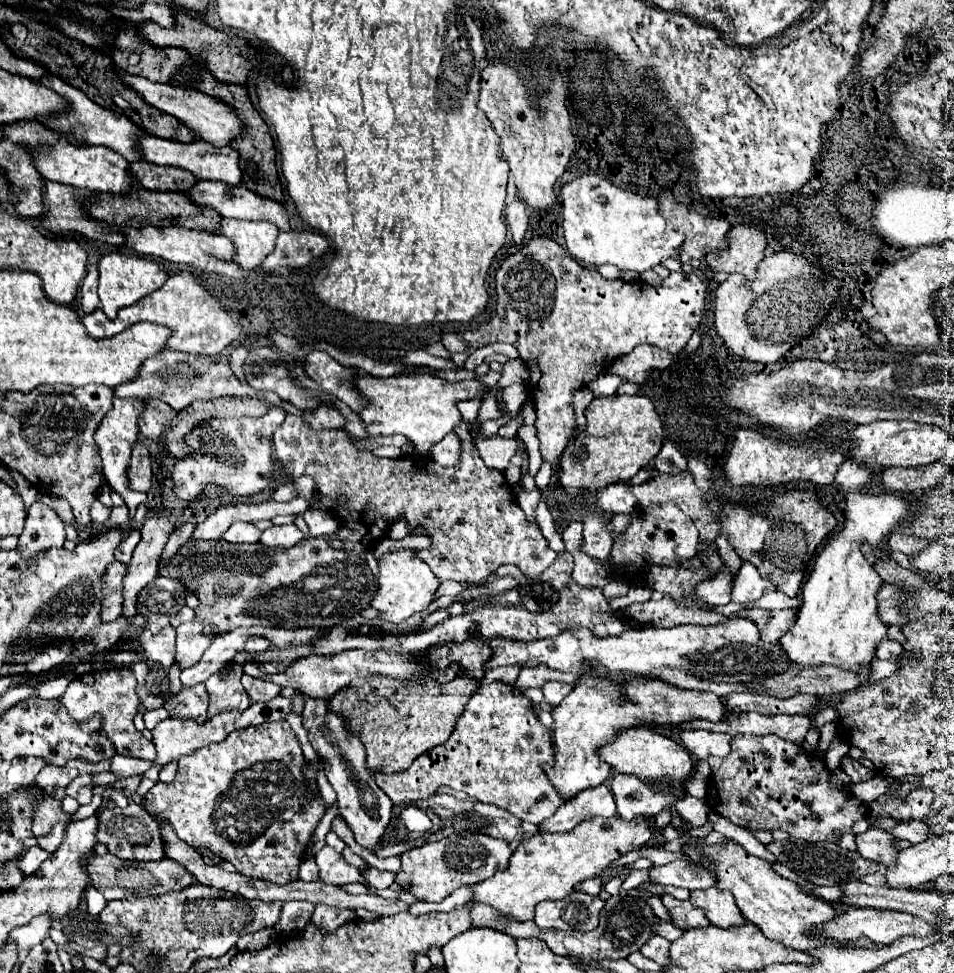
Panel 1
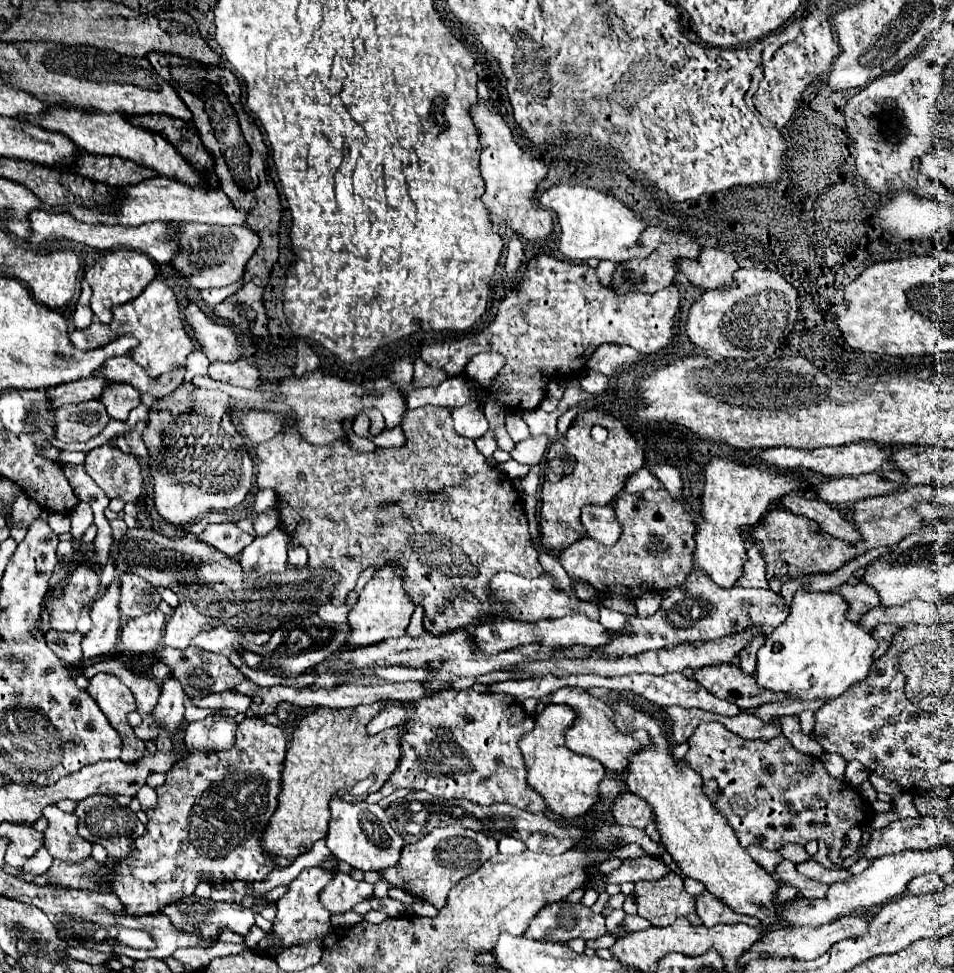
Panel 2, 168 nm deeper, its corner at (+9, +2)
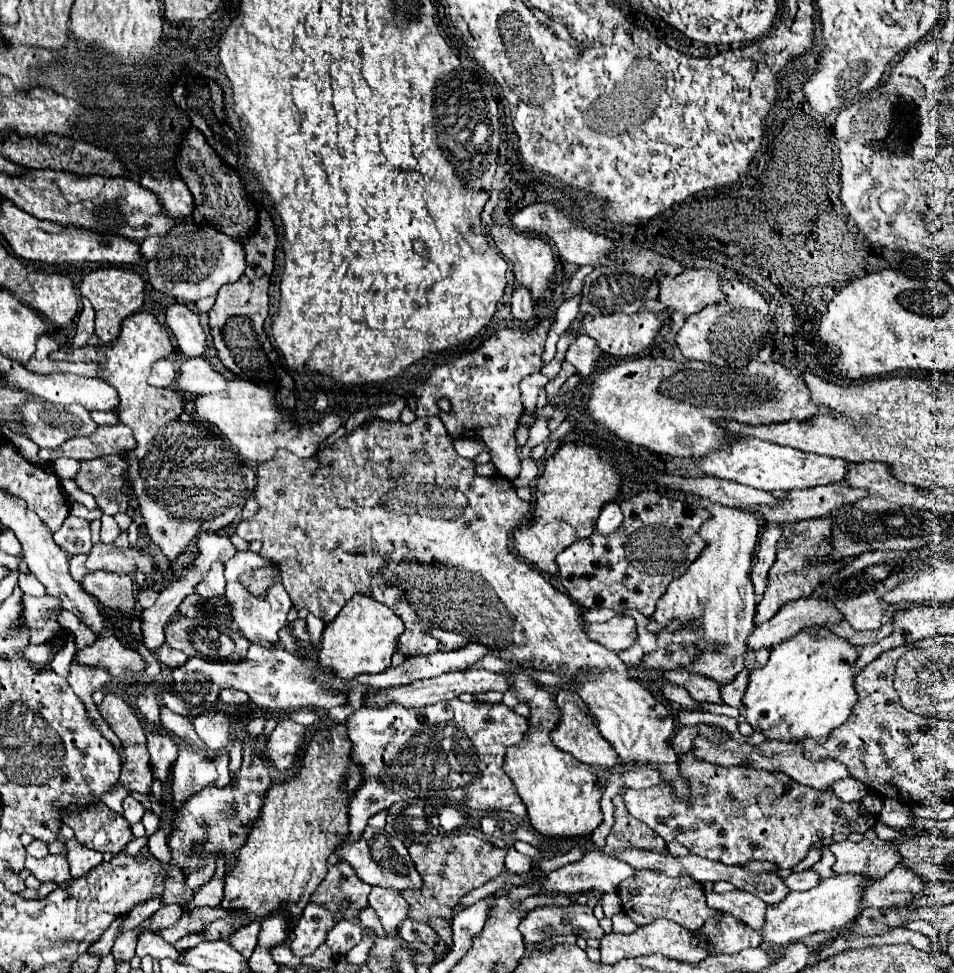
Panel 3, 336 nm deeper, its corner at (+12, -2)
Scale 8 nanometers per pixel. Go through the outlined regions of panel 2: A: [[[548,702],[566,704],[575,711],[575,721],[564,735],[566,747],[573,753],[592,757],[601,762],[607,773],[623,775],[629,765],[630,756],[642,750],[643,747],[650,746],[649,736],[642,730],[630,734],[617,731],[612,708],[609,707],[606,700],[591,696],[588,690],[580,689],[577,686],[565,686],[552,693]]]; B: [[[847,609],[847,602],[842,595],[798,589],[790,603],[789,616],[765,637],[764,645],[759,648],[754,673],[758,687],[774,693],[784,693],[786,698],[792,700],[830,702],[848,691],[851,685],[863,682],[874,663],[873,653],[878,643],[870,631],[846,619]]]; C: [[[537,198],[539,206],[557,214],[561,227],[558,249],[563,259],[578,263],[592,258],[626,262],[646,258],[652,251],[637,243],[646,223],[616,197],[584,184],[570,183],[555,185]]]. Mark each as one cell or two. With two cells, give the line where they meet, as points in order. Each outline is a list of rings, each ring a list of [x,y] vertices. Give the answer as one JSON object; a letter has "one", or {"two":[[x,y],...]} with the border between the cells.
{"A":"one","B":"one","C":"one"}

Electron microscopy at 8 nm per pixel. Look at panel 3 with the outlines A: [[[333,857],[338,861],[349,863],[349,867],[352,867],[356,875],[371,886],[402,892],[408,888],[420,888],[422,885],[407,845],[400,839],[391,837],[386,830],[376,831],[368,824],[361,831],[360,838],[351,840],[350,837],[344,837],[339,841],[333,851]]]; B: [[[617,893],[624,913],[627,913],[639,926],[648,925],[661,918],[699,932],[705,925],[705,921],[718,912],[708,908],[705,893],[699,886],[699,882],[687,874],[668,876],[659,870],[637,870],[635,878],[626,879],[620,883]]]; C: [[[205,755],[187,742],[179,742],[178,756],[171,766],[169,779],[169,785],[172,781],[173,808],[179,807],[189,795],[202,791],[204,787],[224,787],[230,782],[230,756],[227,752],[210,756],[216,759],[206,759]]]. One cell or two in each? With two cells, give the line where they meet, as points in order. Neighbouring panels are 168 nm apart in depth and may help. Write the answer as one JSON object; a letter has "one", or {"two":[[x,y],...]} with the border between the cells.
{"A":"one","B":"one","C":"one"}

